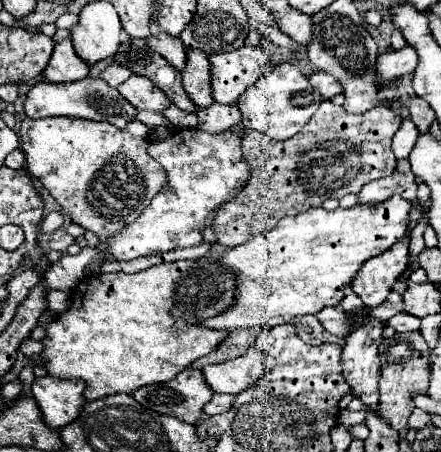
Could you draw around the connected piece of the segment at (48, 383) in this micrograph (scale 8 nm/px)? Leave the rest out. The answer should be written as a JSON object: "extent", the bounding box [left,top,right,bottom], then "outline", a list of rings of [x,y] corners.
{"extent":[32,377,84,429],"outline":[[[40,377],[34,379],[34,387],[32,387],[32,399],[38,403],[38,409],[42,413],[42,419],[46,421],[46,425],[50,429],[60,429],[64,425],[68,425],[70,421],[74,421],[84,405],[84,397],[82,397],[82,381],[54,381],[54,377]]]}

